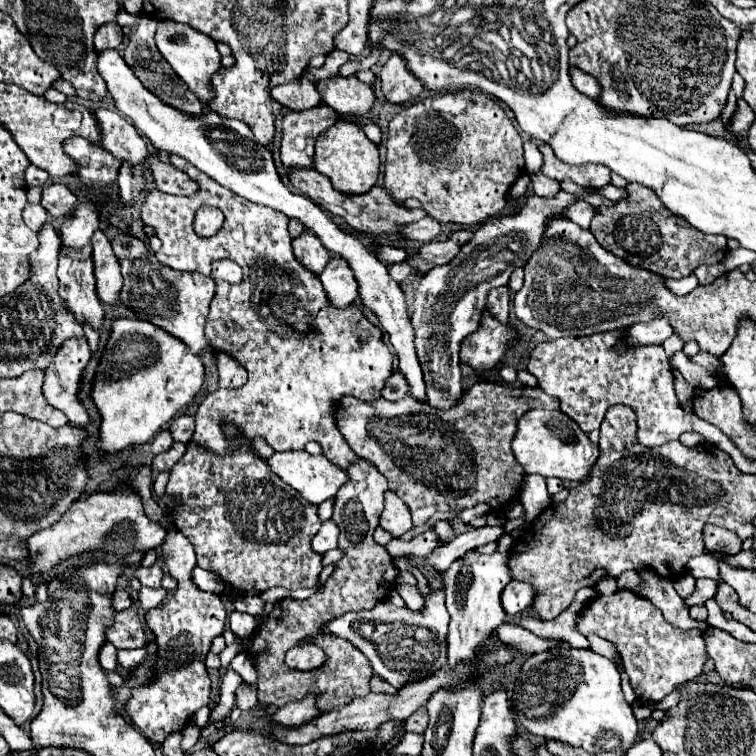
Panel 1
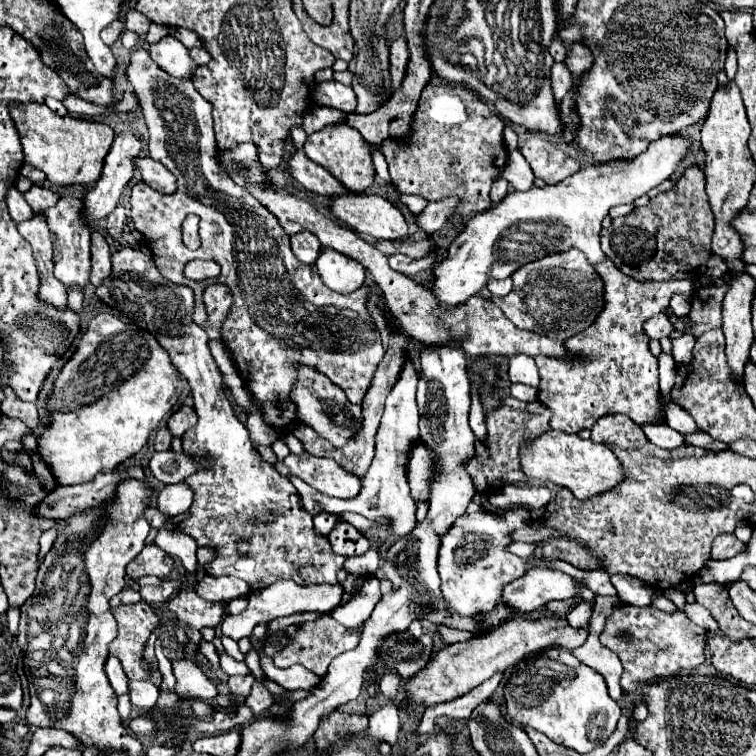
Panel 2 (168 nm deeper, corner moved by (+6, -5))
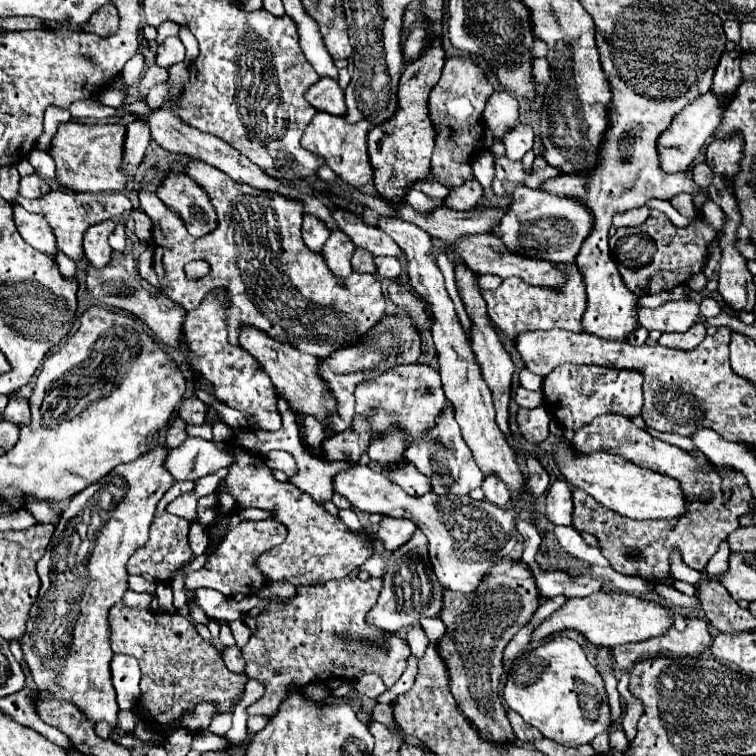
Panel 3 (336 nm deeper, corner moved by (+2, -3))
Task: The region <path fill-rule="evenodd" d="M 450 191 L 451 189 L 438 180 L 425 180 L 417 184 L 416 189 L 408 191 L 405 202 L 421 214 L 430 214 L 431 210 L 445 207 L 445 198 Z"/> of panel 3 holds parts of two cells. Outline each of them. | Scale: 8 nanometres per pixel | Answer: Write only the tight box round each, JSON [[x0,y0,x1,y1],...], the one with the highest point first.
[[416,180,451,199],[405,189,445,214]]

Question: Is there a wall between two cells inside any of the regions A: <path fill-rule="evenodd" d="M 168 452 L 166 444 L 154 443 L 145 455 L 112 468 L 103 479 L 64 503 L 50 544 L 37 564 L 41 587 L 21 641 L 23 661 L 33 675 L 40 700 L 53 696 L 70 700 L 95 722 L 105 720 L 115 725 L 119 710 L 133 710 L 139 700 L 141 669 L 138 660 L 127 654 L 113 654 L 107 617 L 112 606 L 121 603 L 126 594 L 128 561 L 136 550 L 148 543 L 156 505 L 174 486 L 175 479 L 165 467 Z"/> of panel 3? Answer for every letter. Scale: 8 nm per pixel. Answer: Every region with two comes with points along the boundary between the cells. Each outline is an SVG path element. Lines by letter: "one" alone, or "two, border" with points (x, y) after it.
A: two, border (113, 654), (108, 664), (108, 669), (112, 690), (115, 693), (115, 700), (119, 709)

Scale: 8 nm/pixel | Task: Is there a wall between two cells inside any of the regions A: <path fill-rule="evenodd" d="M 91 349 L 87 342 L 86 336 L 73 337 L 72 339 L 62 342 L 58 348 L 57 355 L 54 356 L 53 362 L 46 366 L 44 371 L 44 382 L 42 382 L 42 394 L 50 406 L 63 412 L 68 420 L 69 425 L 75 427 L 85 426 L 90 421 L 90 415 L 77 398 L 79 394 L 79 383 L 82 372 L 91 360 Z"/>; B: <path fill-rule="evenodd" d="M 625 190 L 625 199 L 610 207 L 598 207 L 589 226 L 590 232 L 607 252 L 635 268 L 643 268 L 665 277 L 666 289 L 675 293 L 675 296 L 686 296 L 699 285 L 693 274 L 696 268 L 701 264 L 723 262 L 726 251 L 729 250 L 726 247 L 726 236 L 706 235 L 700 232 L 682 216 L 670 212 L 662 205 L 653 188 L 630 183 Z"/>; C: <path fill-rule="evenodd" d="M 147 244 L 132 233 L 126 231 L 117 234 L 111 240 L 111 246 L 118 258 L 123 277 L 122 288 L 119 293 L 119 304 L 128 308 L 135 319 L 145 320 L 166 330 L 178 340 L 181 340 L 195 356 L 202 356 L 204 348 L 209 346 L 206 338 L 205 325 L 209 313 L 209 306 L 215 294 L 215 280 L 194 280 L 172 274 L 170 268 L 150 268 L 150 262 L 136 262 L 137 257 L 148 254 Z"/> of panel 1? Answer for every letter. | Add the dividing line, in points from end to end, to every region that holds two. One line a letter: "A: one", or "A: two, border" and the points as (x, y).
A: one
B: two, border (692, 274), (679, 278), (667, 277), (665, 279)
C: one

